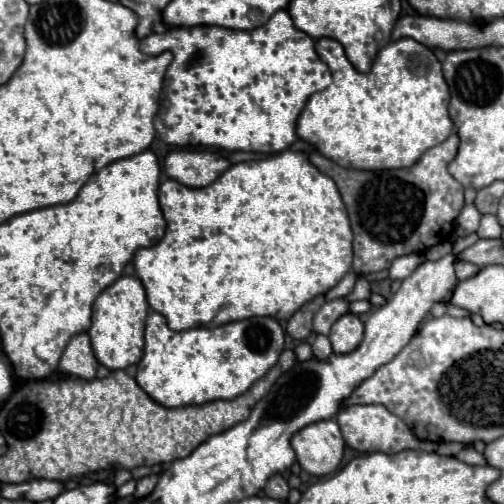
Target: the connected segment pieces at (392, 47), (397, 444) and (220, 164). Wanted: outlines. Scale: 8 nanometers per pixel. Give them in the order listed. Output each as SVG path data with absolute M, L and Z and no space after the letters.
M320 38L316 42L318 56L328 64L332 74L332 84L310 96L298 118L298 136L306 142L318 146L320 154L334 160L344 168L358 170L392 170L392 168L410 168L428 148L444 142L452 134L452 120L448 116L450 92L444 82L442 66L430 48L424 44L402 38L390 42L382 48L372 64L372 70L362 74L358 72L344 54L344 48L338 40Z
M350 404L344 410L338 412L336 422L340 424L340 432L344 436L344 442L358 450L358 452L384 452L384 454L396 454L402 450L416 450L418 448L418 438L412 434L412 430L392 412L388 412L380 404Z
M174 150L164 160L168 178L190 188L212 184L228 166L222 154L210 150Z

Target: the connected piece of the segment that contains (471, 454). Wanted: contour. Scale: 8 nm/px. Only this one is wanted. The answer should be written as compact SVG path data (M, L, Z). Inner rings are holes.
M464 448L460 454L456 454L456 458L466 464L478 464L478 466L486 464L486 458L480 452L476 452L474 448Z

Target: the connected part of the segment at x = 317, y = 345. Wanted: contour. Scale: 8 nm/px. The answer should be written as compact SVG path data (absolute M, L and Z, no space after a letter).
M322 334L316 336L312 348L314 348L314 356L316 356L318 360L324 360L324 358L328 358L328 356L332 354L332 344L330 344L330 340Z

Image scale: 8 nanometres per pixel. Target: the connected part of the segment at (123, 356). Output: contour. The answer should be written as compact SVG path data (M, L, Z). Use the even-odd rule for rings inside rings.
M122 276L110 284L94 302L92 326L88 330L94 356L110 370L126 368L140 362L144 352L144 322L148 316L148 302L142 282L136 276Z

